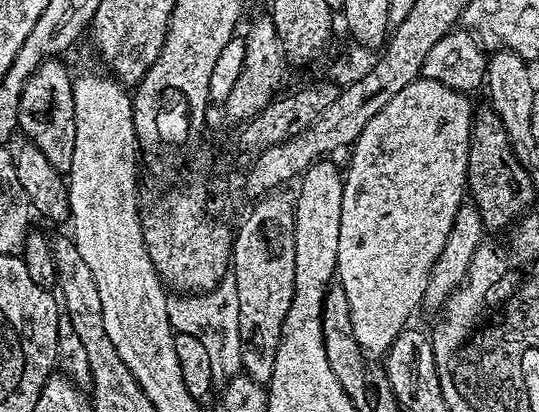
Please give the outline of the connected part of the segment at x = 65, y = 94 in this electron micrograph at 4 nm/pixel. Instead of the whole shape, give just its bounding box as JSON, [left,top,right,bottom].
[18,58,74,173]

